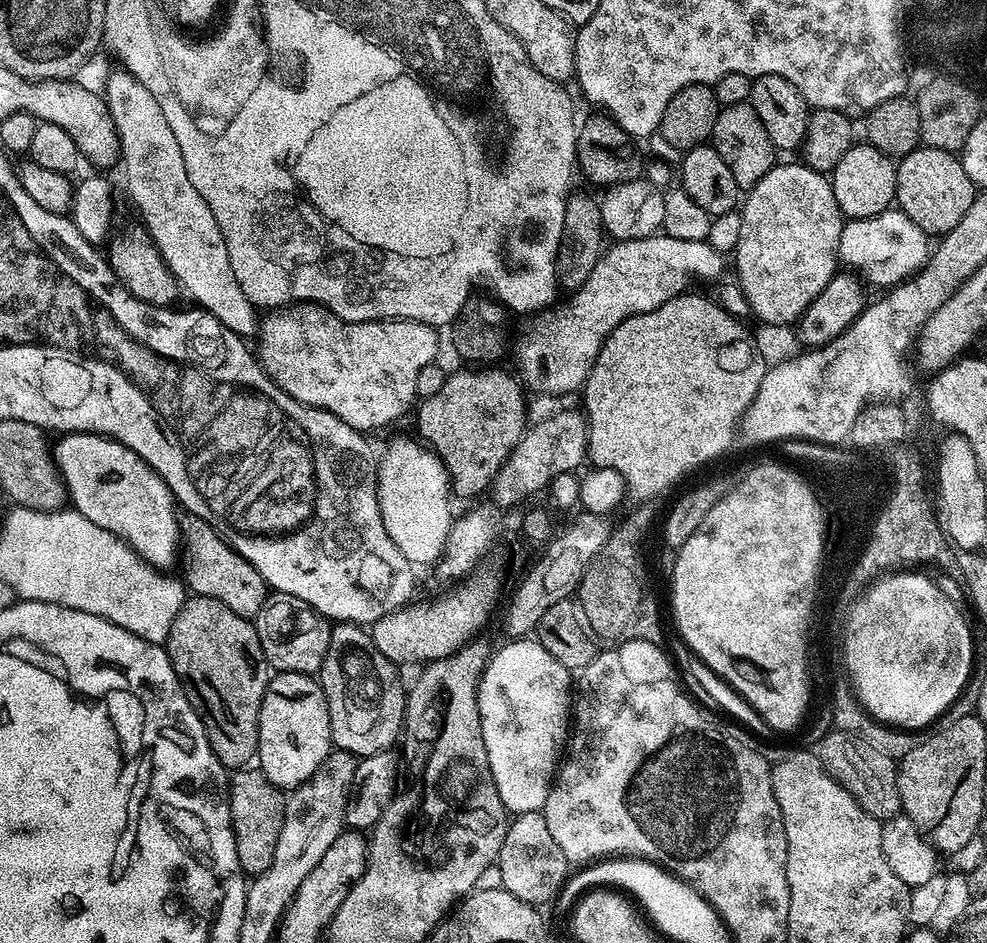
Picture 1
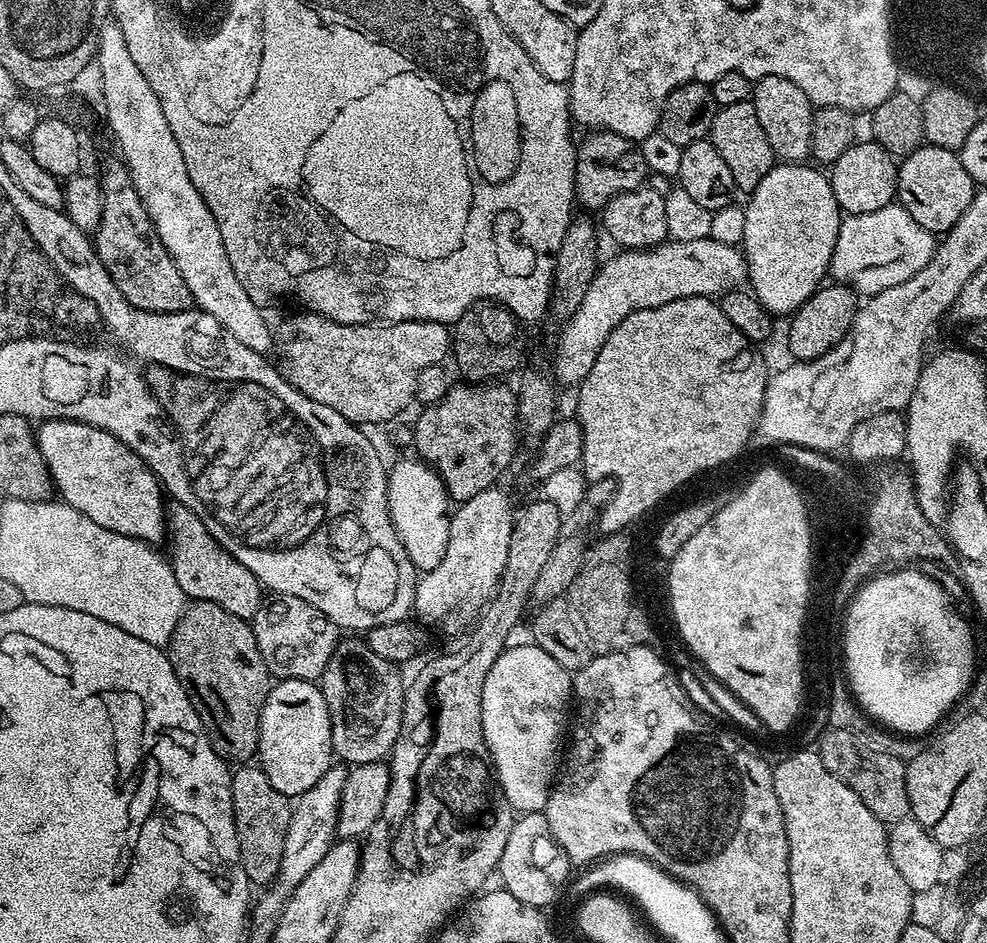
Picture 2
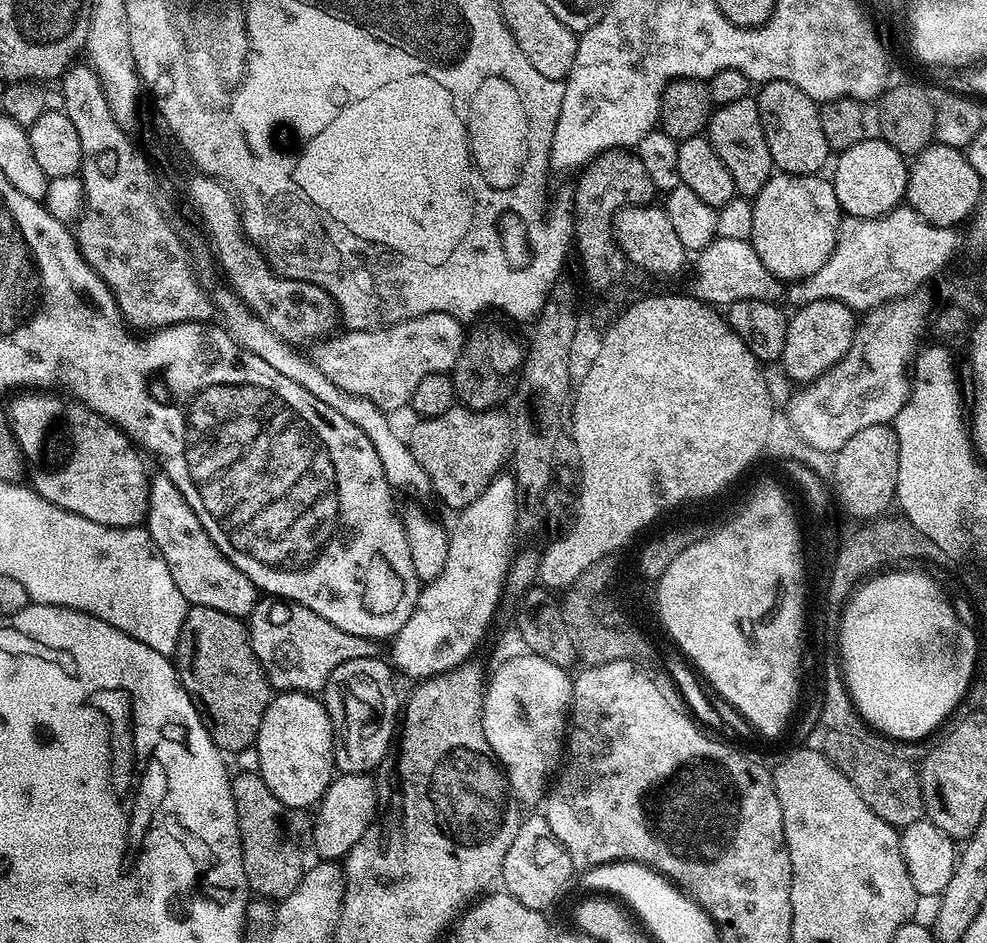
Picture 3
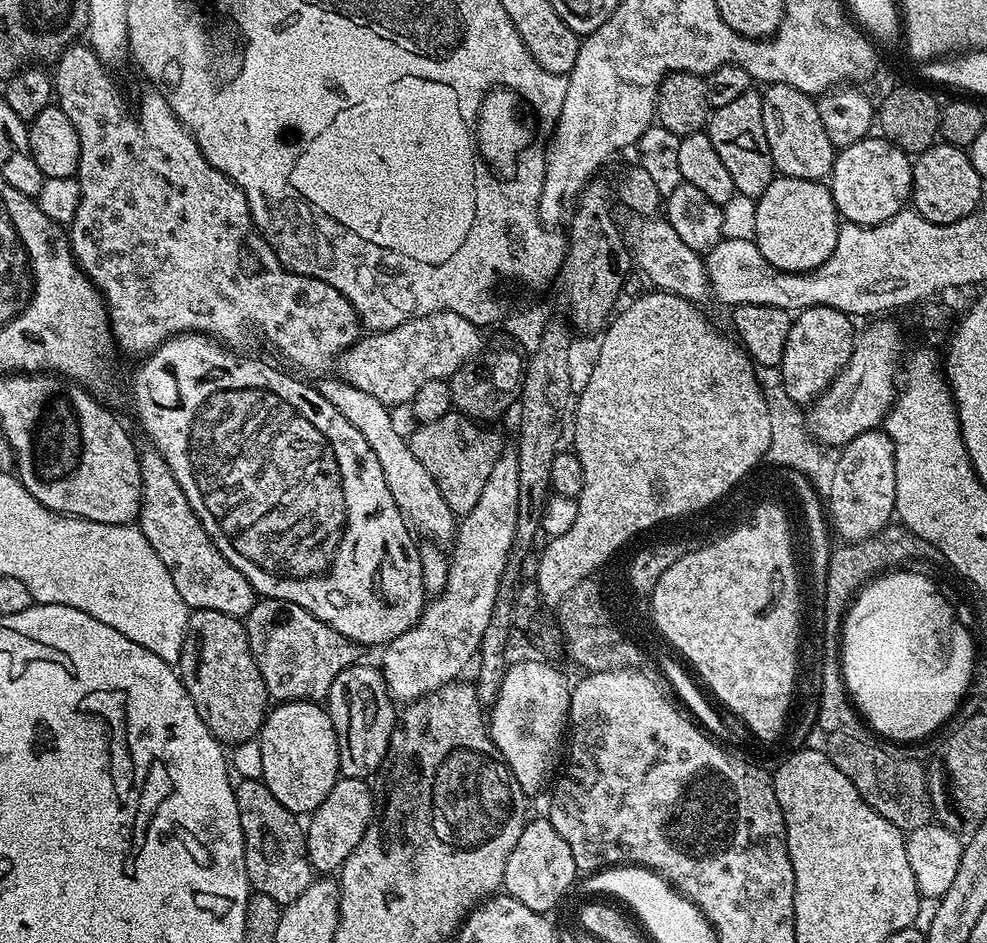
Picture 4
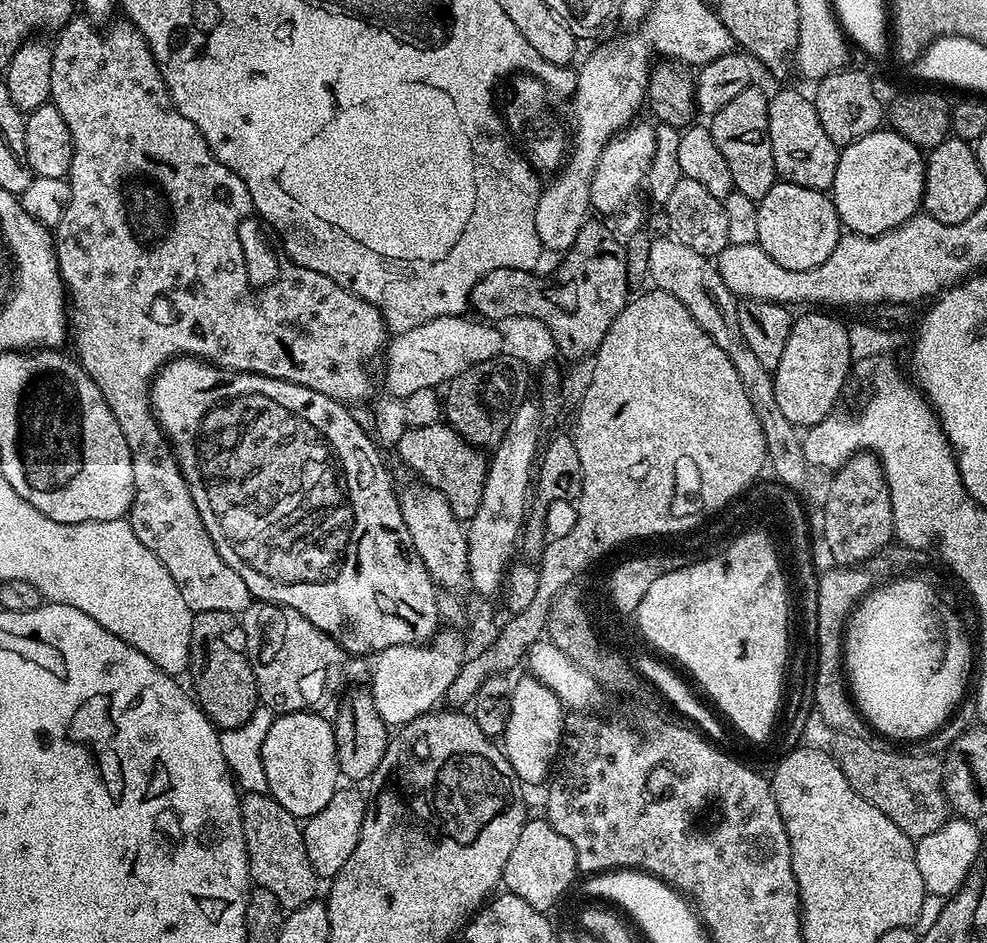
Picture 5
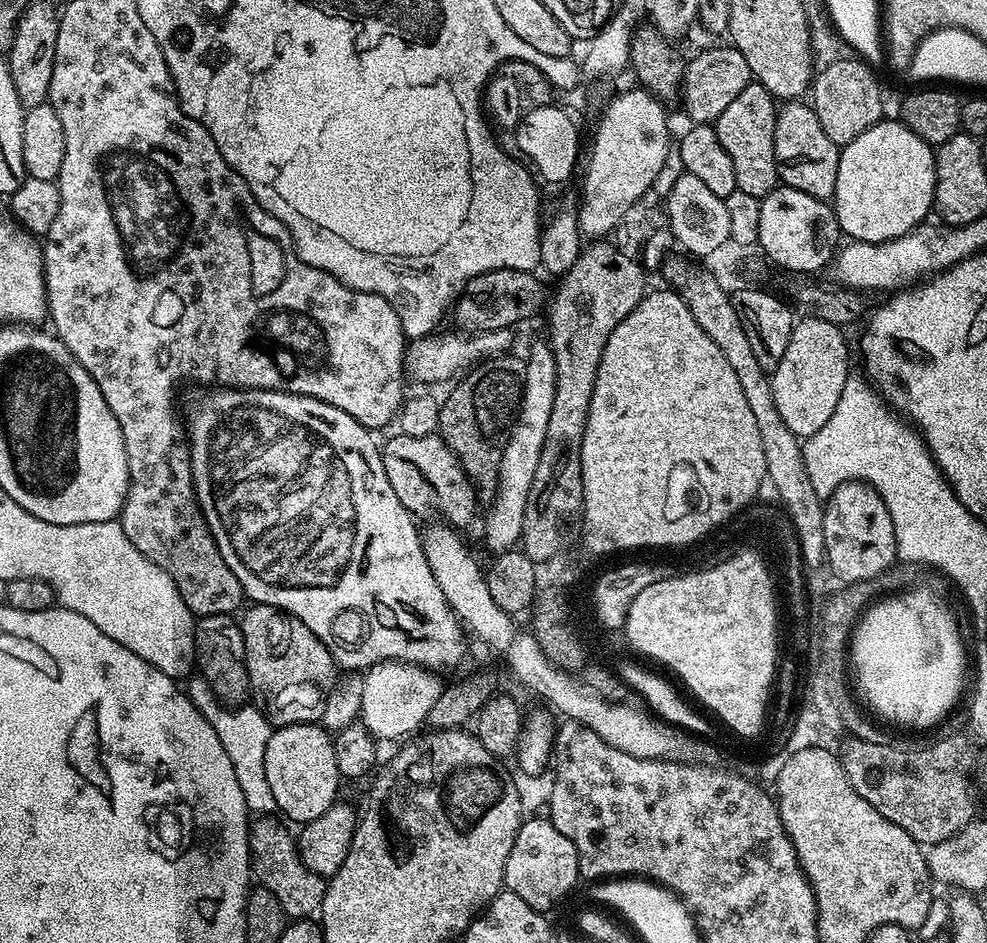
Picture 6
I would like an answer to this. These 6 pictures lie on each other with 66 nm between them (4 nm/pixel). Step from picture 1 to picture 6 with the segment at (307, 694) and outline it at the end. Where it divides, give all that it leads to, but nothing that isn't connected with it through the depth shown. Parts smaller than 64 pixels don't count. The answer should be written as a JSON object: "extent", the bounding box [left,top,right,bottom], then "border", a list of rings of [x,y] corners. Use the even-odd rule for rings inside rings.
{"extent":[264,723,342,825],"border":[[[319,723],[276,728],[266,742],[264,765],[270,794],[274,794],[277,809],[281,813],[284,811],[283,815],[289,821],[297,820],[297,825],[306,825],[318,818],[318,814],[326,814],[331,804],[337,803],[336,791],[342,777],[336,761],[336,745],[329,729]]]}

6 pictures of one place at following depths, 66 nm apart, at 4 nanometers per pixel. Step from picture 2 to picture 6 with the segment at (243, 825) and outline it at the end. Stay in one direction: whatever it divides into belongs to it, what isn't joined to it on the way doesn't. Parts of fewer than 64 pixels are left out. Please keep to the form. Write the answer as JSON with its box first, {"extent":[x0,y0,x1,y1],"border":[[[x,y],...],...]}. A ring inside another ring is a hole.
{"extent":[248,814,328,921],"border":[[[260,814],[251,821],[248,829],[248,851],[250,864],[261,885],[273,892],[284,907],[284,912],[293,921],[315,917],[322,906],[322,898],[328,889],[328,880],[314,874],[302,862],[300,845],[294,832],[283,819],[275,820],[272,814]]]}

